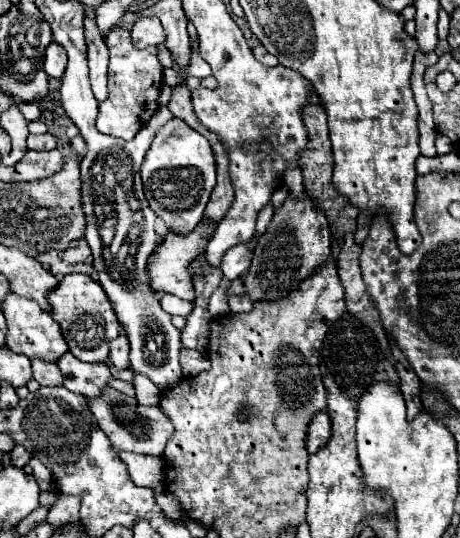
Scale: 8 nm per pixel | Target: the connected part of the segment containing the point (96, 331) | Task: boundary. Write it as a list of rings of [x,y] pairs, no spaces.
[[[68,274],[62,278],[58,288],[50,292],[48,300],[52,306],[52,318],[60,324],[70,352],[82,362],[108,360],[108,344],[118,336],[120,324],[102,286],[86,274]]]

